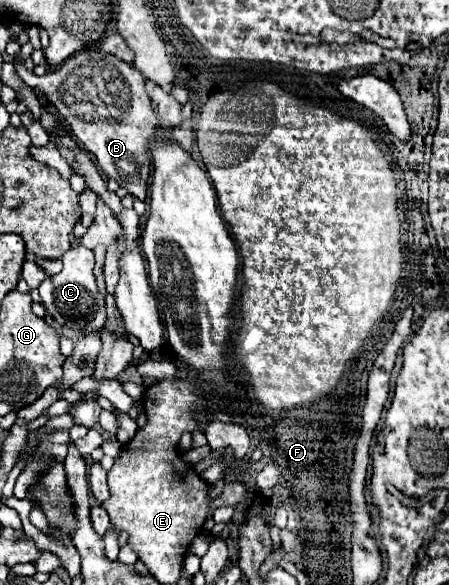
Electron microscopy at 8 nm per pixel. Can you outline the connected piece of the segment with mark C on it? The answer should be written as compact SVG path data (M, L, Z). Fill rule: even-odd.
M80 245L80 247L72 247L70 251L66 251L62 255L62 261L64 261L64 269L58 275L50 275L48 279L44 279L44 283L40 283L38 287L46 311L60 325L68 325L72 329L92 331L92 329L104 327L106 325L106 303L102 295L98 293L96 279L92 273L94 253L88 247ZM86 321L96 321L96 323L86 323Z

